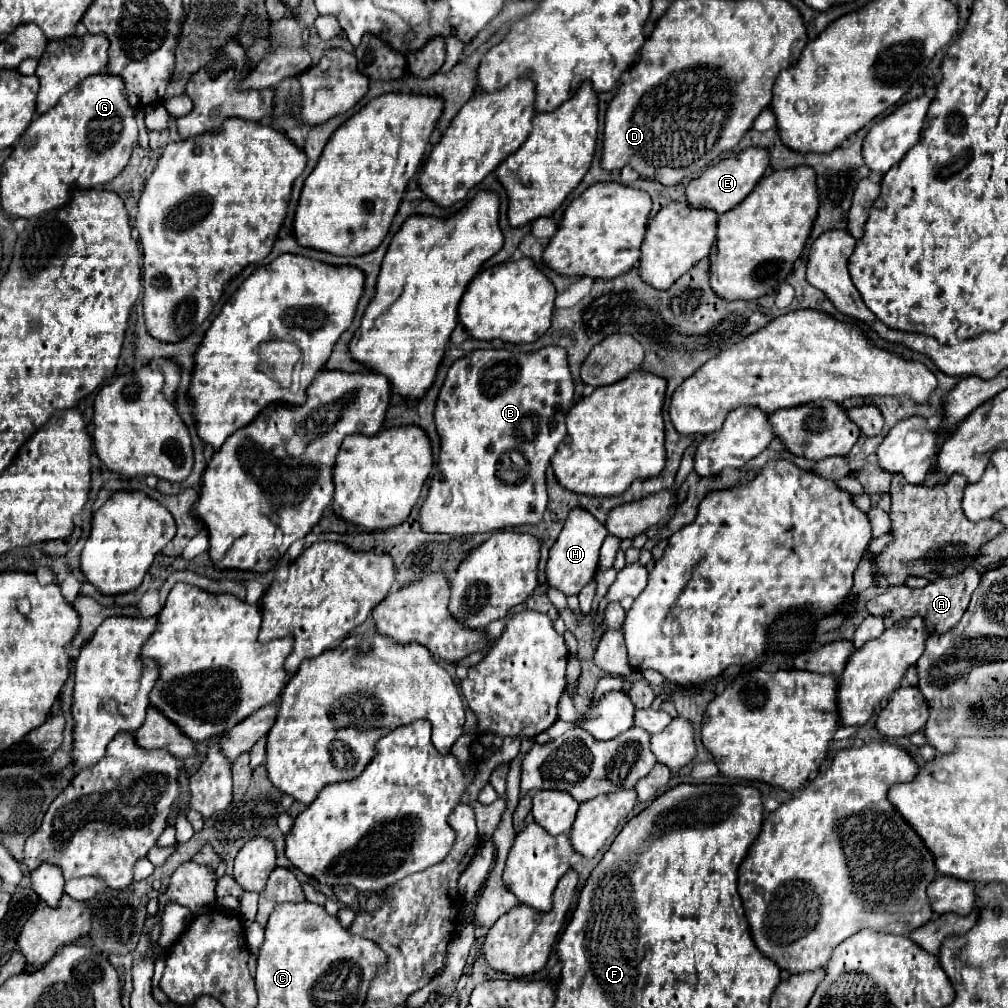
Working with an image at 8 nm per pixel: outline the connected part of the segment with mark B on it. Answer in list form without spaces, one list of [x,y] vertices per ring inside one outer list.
[[[548,345],[534,353],[508,349],[476,349],[458,359],[440,389],[436,401],[436,429],[440,435],[440,459],[430,483],[430,493],[420,507],[420,523],[428,533],[474,535],[504,527],[540,523],[548,505],[546,469],[566,437],[566,415],[574,405],[574,381],[568,353]]]

